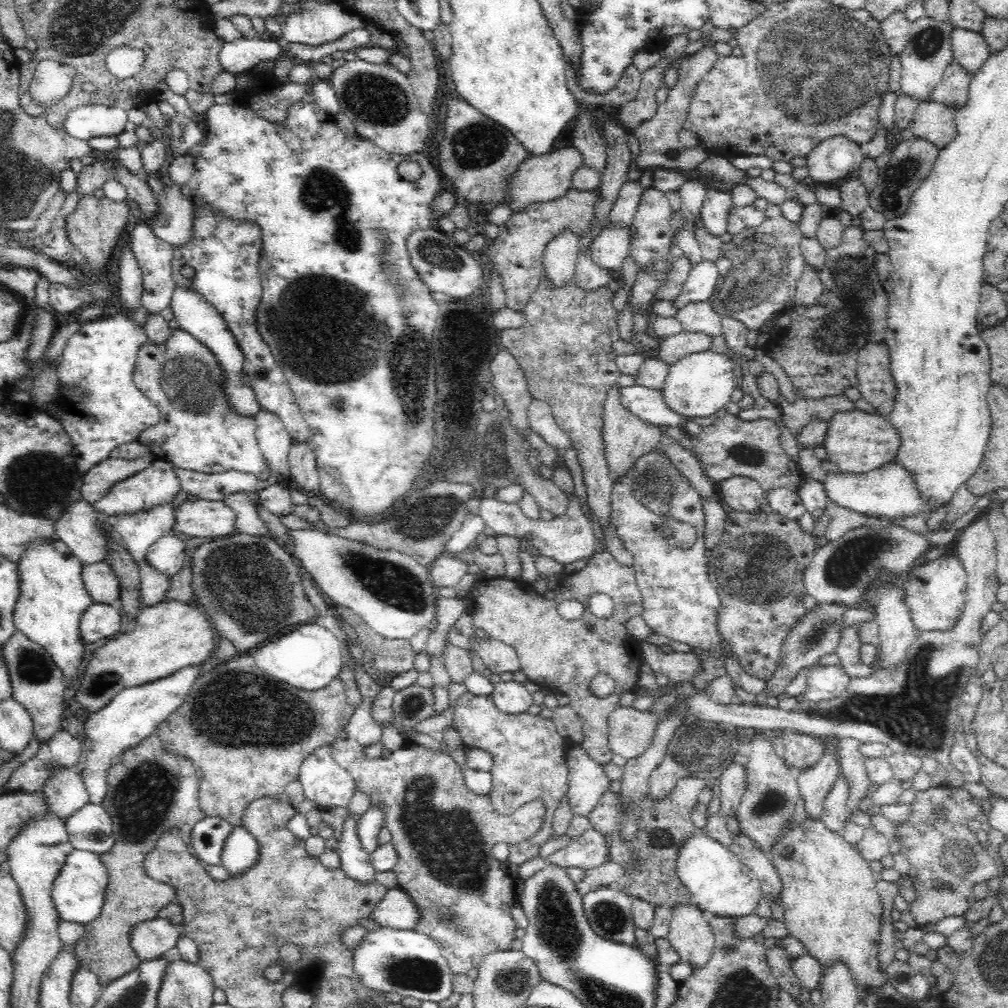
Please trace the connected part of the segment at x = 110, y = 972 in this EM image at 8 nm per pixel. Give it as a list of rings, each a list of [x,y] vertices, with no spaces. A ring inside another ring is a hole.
[[[156,732],[140,741],[136,748],[124,752],[122,760],[107,772],[107,791],[101,805],[110,815],[115,843],[108,852],[99,855],[99,859],[107,870],[108,885],[104,890],[104,906],[102,906],[100,916],[85,925],[85,933],[75,945],[76,963],[92,969],[103,986],[136,970],[141,964],[136,953],[132,951],[129,941],[132,928],[138,923],[157,918],[162,908],[165,908],[170,902],[176,902],[176,892],[172,886],[158,883],[149,877],[144,872],[143,860],[145,854],[152,850],[160,835],[171,826],[180,829],[181,837],[191,849],[192,827],[205,817],[204,811],[199,807],[198,791],[195,764],[189,758],[168,752]]]

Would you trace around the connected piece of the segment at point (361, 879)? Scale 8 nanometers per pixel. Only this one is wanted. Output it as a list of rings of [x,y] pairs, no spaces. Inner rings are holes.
[[[347,815],[338,840],[337,852],[341,858],[341,871],[354,883],[368,885],[375,882],[373,869],[369,853],[367,853],[355,831],[356,820],[354,816]]]

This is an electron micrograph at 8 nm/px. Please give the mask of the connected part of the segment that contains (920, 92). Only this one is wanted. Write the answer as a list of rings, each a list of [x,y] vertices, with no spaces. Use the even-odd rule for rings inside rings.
[[[925,16],[910,25],[906,48],[899,54],[902,63],[900,94],[910,96],[919,103],[929,101],[932,90],[941,82],[944,72],[953,62],[953,27],[951,22],[936,22]]]

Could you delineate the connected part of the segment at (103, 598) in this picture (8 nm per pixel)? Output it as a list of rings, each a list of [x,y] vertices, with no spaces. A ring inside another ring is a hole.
[[[104,561],[81,564],[81,579],[94,603],[116,605],[119,600],[118,581]]]

